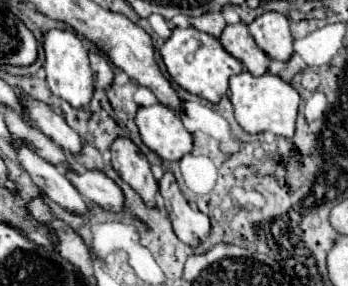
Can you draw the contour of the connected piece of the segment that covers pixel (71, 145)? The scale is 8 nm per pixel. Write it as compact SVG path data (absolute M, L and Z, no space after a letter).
M23 100L23 106L27 106L27 114L31 114L31 122L35 122L35 126L43 134L47 134L57 146L61 146L71 154L81 152L83 142L79 134L73 128L69 128L67 122L61 116L57 116L47 104L35 100Z

